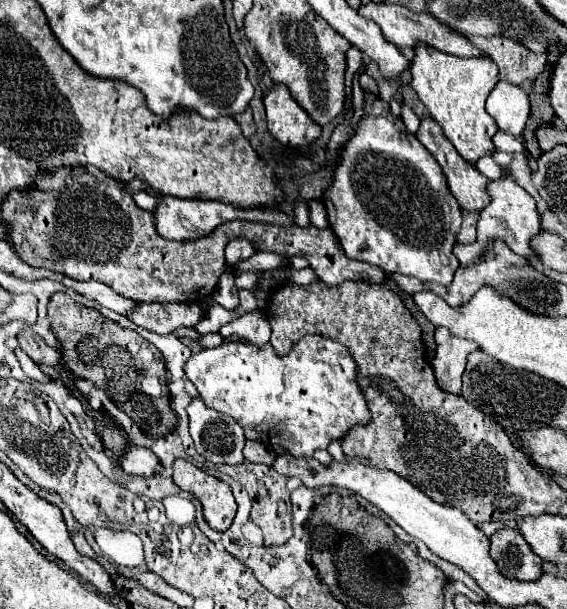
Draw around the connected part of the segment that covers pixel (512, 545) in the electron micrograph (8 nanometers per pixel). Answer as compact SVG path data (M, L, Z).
M501 529L489 537L489 557L507 579L535 581L543 575L543 561L531 551L517 529Z

